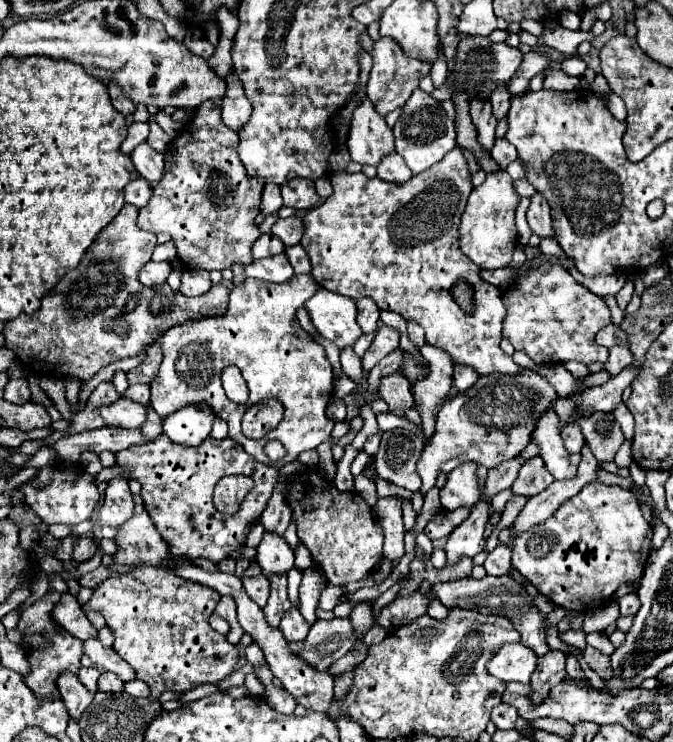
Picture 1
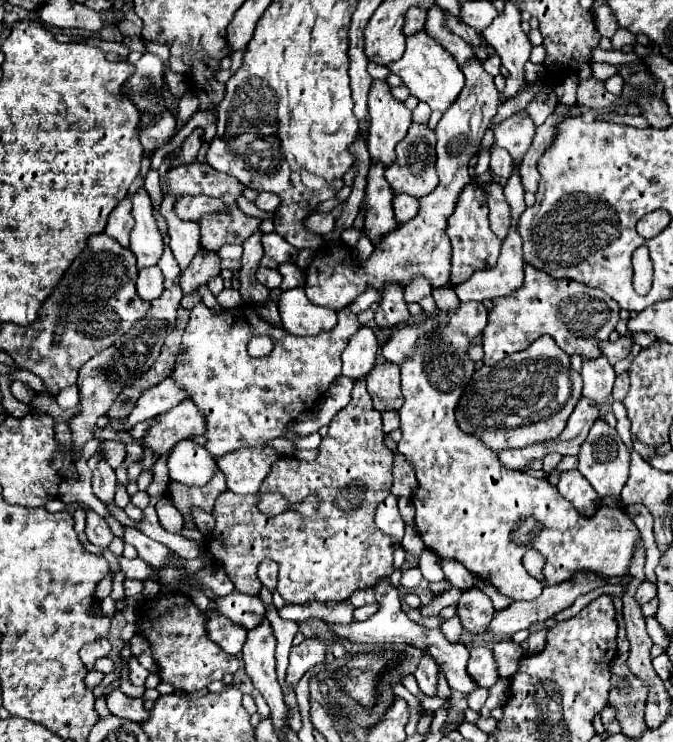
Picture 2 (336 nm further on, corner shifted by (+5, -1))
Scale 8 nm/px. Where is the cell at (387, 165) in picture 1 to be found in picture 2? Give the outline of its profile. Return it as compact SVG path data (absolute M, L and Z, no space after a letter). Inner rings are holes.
M396 193L394 199L392 199L392 207L394 207L394 213L396 213L396 221L404 223L404 221L416 217L418 199L408 195L408 193Z

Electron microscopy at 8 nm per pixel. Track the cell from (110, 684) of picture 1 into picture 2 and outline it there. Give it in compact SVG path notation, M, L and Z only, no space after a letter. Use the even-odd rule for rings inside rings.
M120 687L112 689L108 695L106 695L106 705L108 709L112 711L112 715L116 717L122 717L122 719L130 719L130 721L136 721L136 723L144 723L144 719L148 719L148 711L144 709L142 705L142 699L132 699L128 695L124 695L120 691Z

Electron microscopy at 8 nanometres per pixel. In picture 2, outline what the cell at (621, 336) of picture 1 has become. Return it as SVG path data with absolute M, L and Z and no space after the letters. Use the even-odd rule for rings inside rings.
M626 335L626 337L618 339L616 343L612 343L612 341L600 341L600 343L598 343L598 347L600 347L600 351L608 357L608 361L614 365L614 363L618 363L620 359L624 359L624 357L630 353L632 337L630 337L630 335Z

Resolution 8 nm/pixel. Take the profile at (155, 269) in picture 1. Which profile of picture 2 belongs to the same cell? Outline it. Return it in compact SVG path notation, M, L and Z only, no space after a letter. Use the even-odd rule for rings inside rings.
M158 267L140 269L138 281L136 281L136 291L146 301L152 301L152 299L160 297L160 293L164 291L164 275L162 275L162 271Z

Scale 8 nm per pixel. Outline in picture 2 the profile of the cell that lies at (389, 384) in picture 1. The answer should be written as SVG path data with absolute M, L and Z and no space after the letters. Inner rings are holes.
M392 363L376 365L368 375L368 393L372 397L372 403L378 411L386 409L400 409L404 403L404 395L400 389L400 369Z

